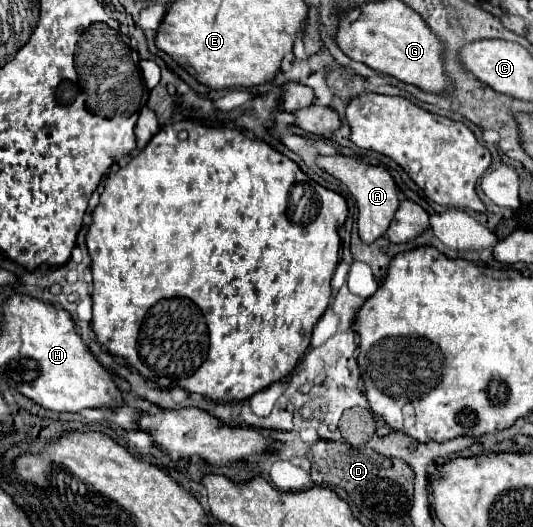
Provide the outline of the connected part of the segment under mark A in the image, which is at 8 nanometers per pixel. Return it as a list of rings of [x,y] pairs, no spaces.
[[[341,154],[339,156],[319,156],[317,164],[325,172],[329,172],[337,180],[341,180],[349,188],[349,192],[355,196],[355,202],[357,202],[357,208],[359,208],[357,224],[359,224],[361,240],[365,244],[373,244],[377,238],[385,236],[389,224],[393,222],[393,216],[395,216],[399,204],[403,202],[403,198],[401,198],[403,194],[401,194],[399,186],[395,184],[393,176],[379,166],[371,166],[371,164],[365,164],[361,160],[341,156]]]

